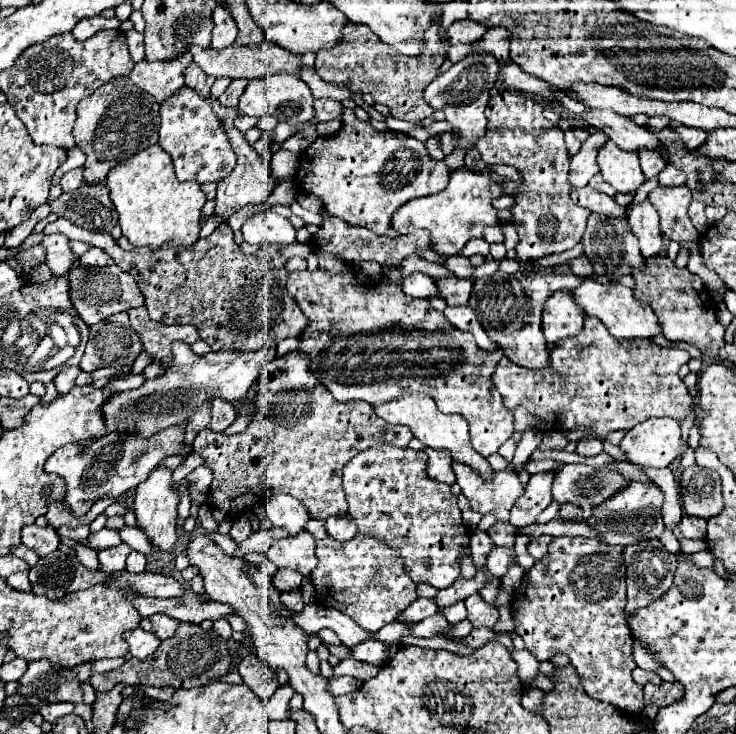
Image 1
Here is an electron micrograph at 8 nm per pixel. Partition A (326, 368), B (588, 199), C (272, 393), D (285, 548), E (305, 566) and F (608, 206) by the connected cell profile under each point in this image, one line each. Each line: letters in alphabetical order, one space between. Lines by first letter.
A
B F
C
D E

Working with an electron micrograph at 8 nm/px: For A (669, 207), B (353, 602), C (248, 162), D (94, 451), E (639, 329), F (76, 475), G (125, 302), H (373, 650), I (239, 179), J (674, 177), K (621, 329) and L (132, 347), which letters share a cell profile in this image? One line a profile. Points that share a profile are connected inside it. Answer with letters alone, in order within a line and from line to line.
A
B
C I
D F
E K
G
H
J
L

